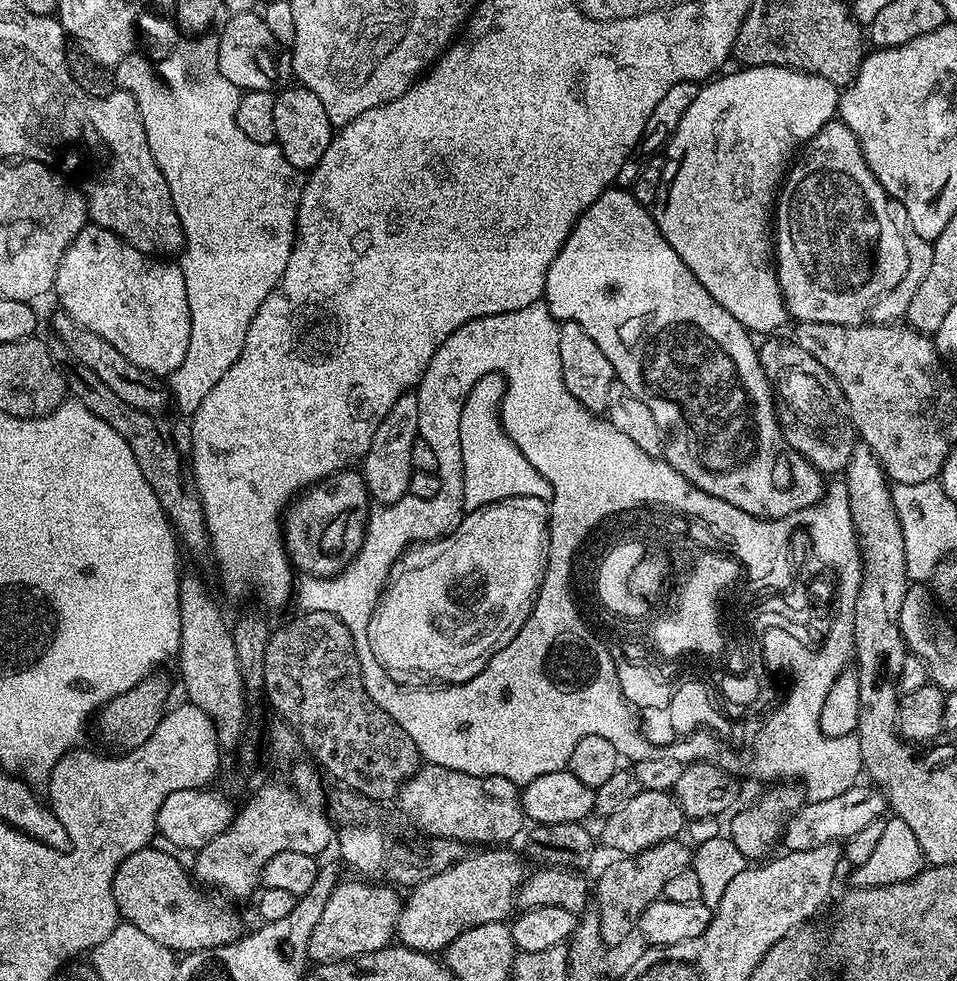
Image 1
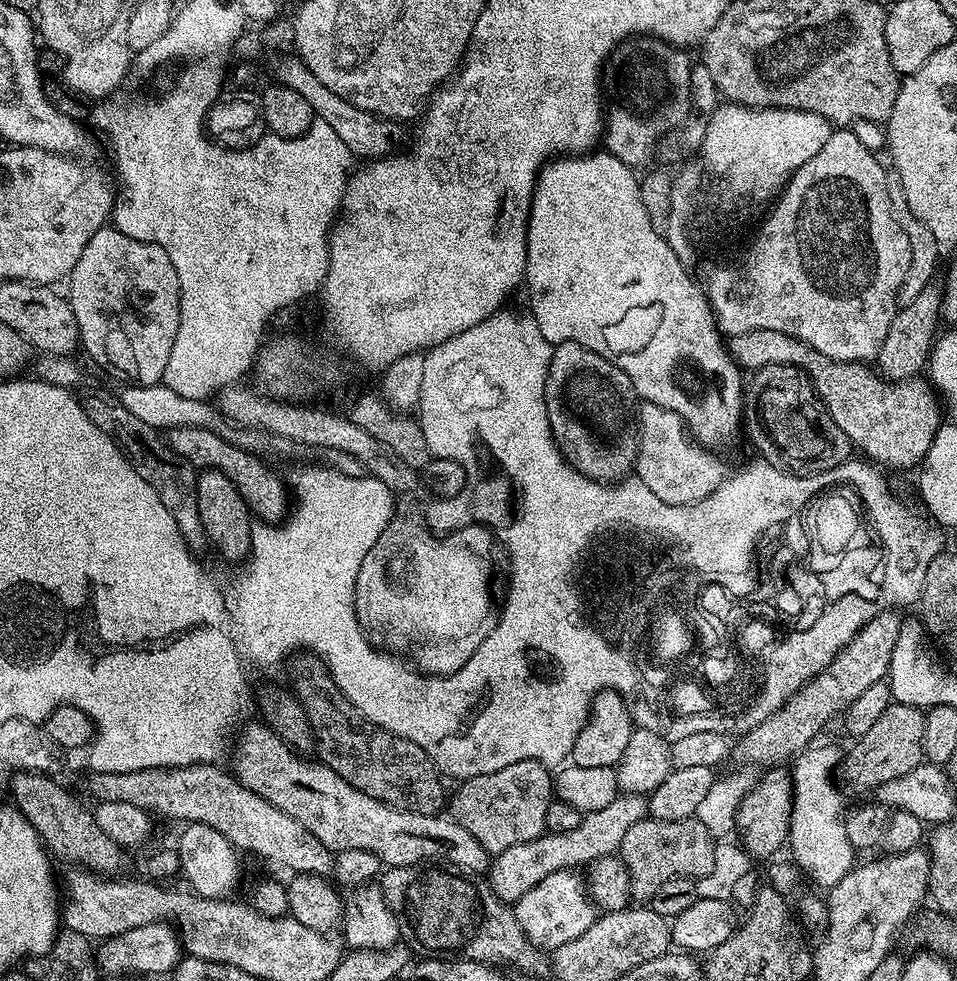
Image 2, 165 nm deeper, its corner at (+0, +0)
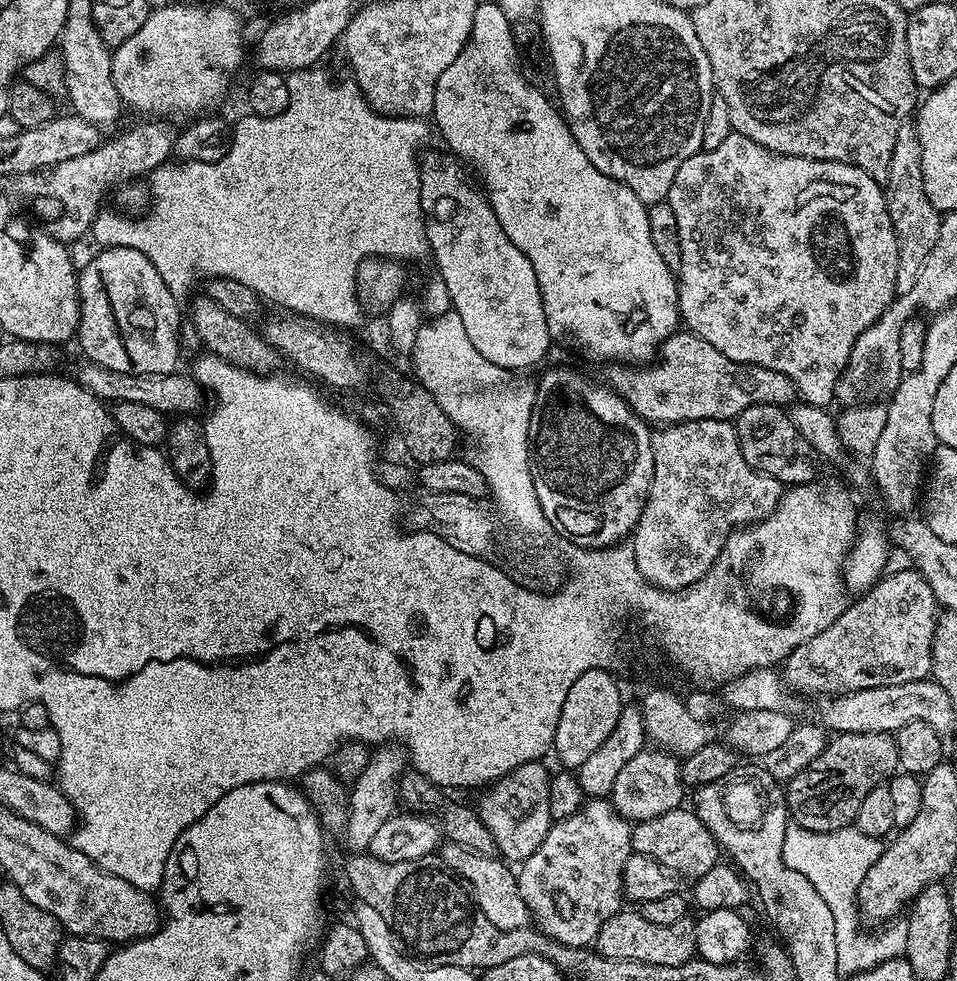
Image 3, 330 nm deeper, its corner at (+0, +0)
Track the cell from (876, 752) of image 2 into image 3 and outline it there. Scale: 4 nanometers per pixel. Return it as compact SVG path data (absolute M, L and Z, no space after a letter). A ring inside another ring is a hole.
M842 732L827 741L825 749L804 770L794 774L784 788L791 823L811 832L847 828L858 814L858 805L874 786L897 771L896 737L890 732Z

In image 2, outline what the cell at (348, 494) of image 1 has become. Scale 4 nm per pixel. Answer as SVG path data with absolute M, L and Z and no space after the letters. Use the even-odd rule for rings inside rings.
M190 426L170 428L167 429L166 439L170 447L184 460L187 460L193 468L197 470L217 468L219 472L226 474L226 478L230 478L230 482L234 482L234 486L238 486L238 490L244 501L248 503L253 517L274 525L285 519L290 508L289 489L287 487L284 489L259 464L261 461L255 455L234 446L230 442L226 442L221 436L214 434L214 430L209 428L191 428Z

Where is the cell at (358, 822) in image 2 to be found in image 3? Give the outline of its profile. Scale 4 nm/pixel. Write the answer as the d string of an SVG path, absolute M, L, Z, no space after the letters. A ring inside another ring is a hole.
M451 842L441 843L438 849L443 867L455 874L461 881L466 882L466 887L472 897L472 903L479 912L486 914L490 922L499 932L509 932L519 928L527 928L530 924L530 913L526 902L520 897L520 882L515 871L512 872L503 859L483 856L466 846L458 846Z

